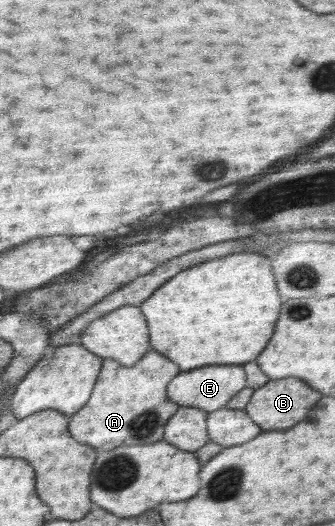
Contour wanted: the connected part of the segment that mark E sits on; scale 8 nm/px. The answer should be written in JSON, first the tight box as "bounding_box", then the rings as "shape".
{"bounding_box":[167,365,246,413],"shape":[[[206,365],[188,372],[180,372],[167,389],[167,398],[179,406],[196,407],[207,413],[220,410],[232,397],[246,388],[243,365]]]}

